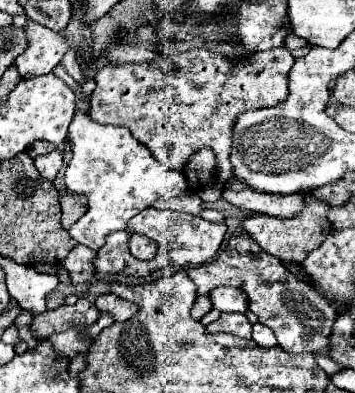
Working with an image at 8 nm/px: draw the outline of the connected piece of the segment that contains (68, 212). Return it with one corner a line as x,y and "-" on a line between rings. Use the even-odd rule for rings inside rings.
68,139
65,141
67,142
67,147
63,149
63,166
59,171
59,175
57,175
57,179
53,181
53,185
55,185
55,189
57,189
59,195
61,195
59,201
61,201
61,209
63,209
63,219
61,219
63,229
71,229
73,223
75,223
79,217
83,217
83,213
87,211
87,199
85,199
83,195
67,193
67,189
65,189
65,183
63,183
65,170
72,156
69,141

